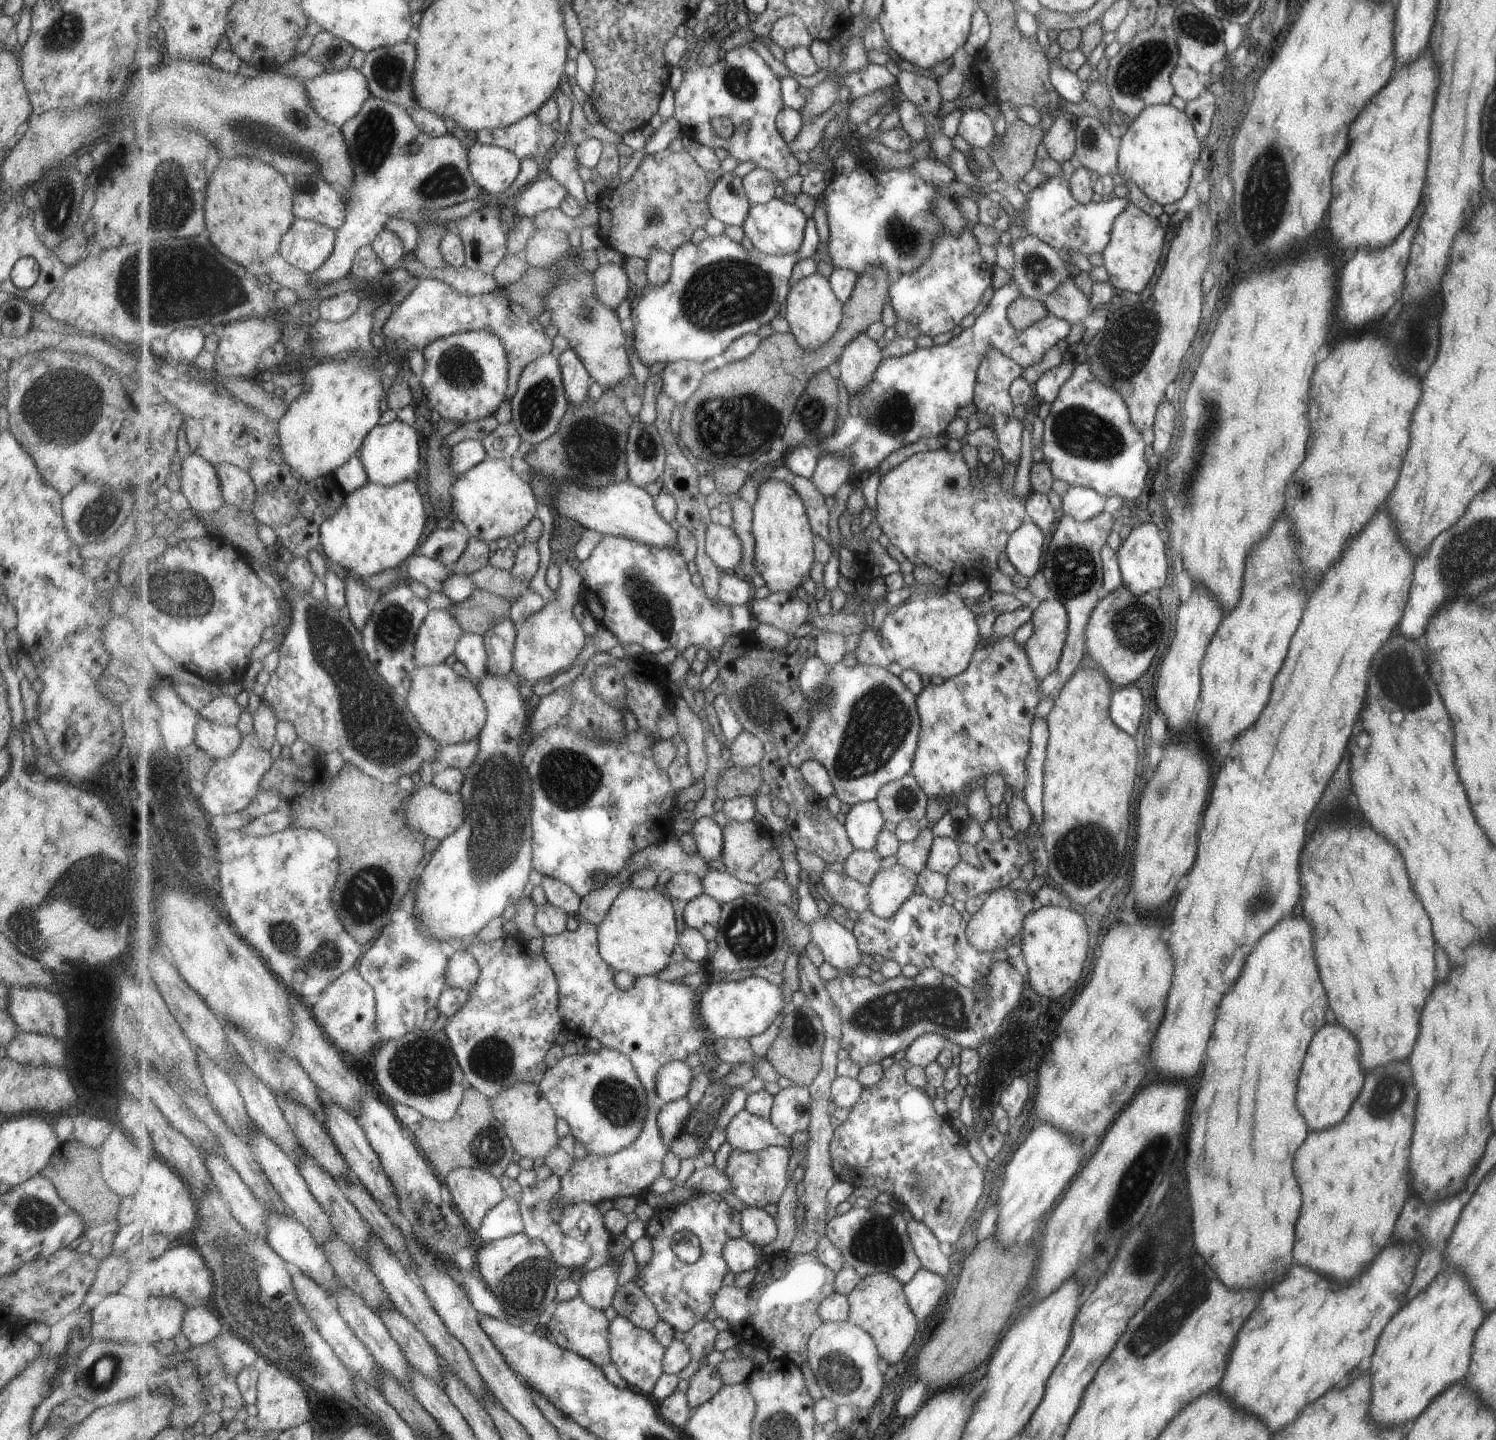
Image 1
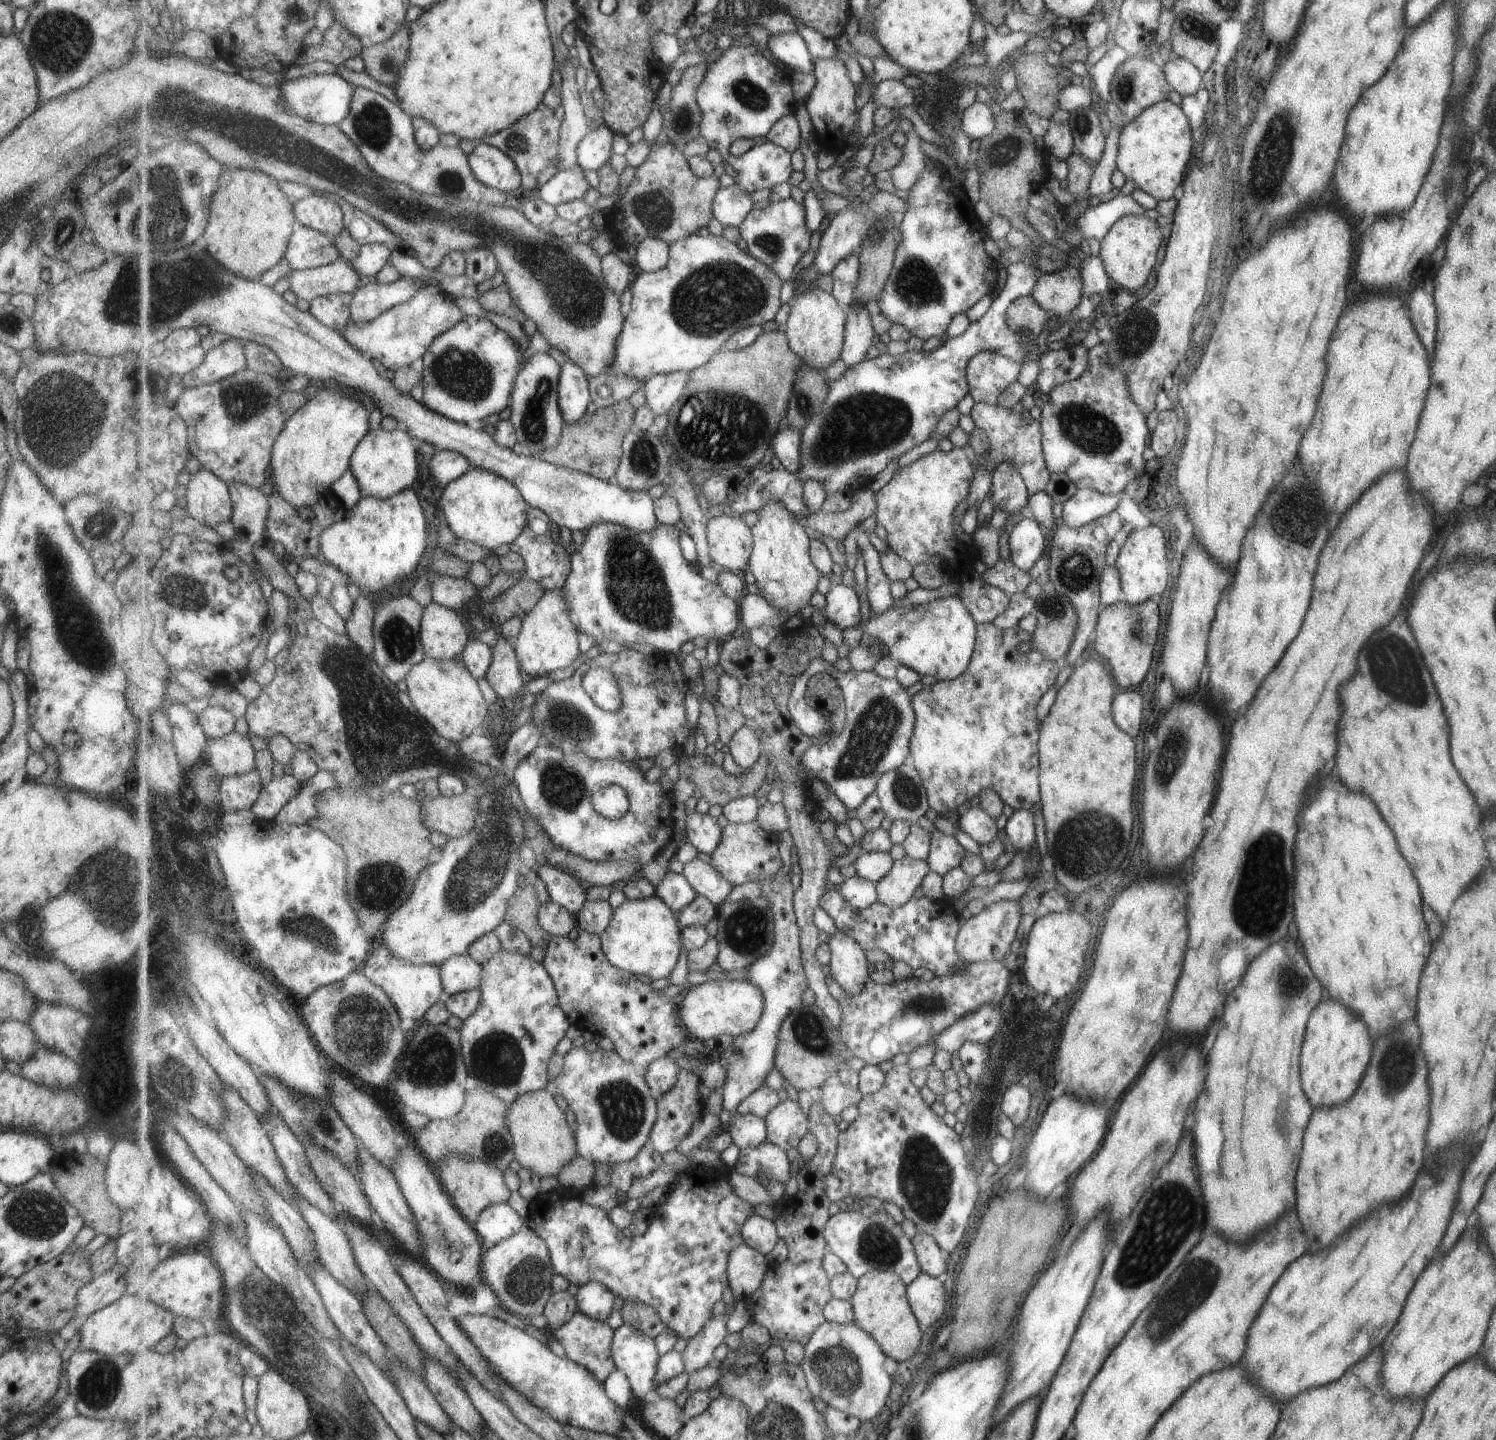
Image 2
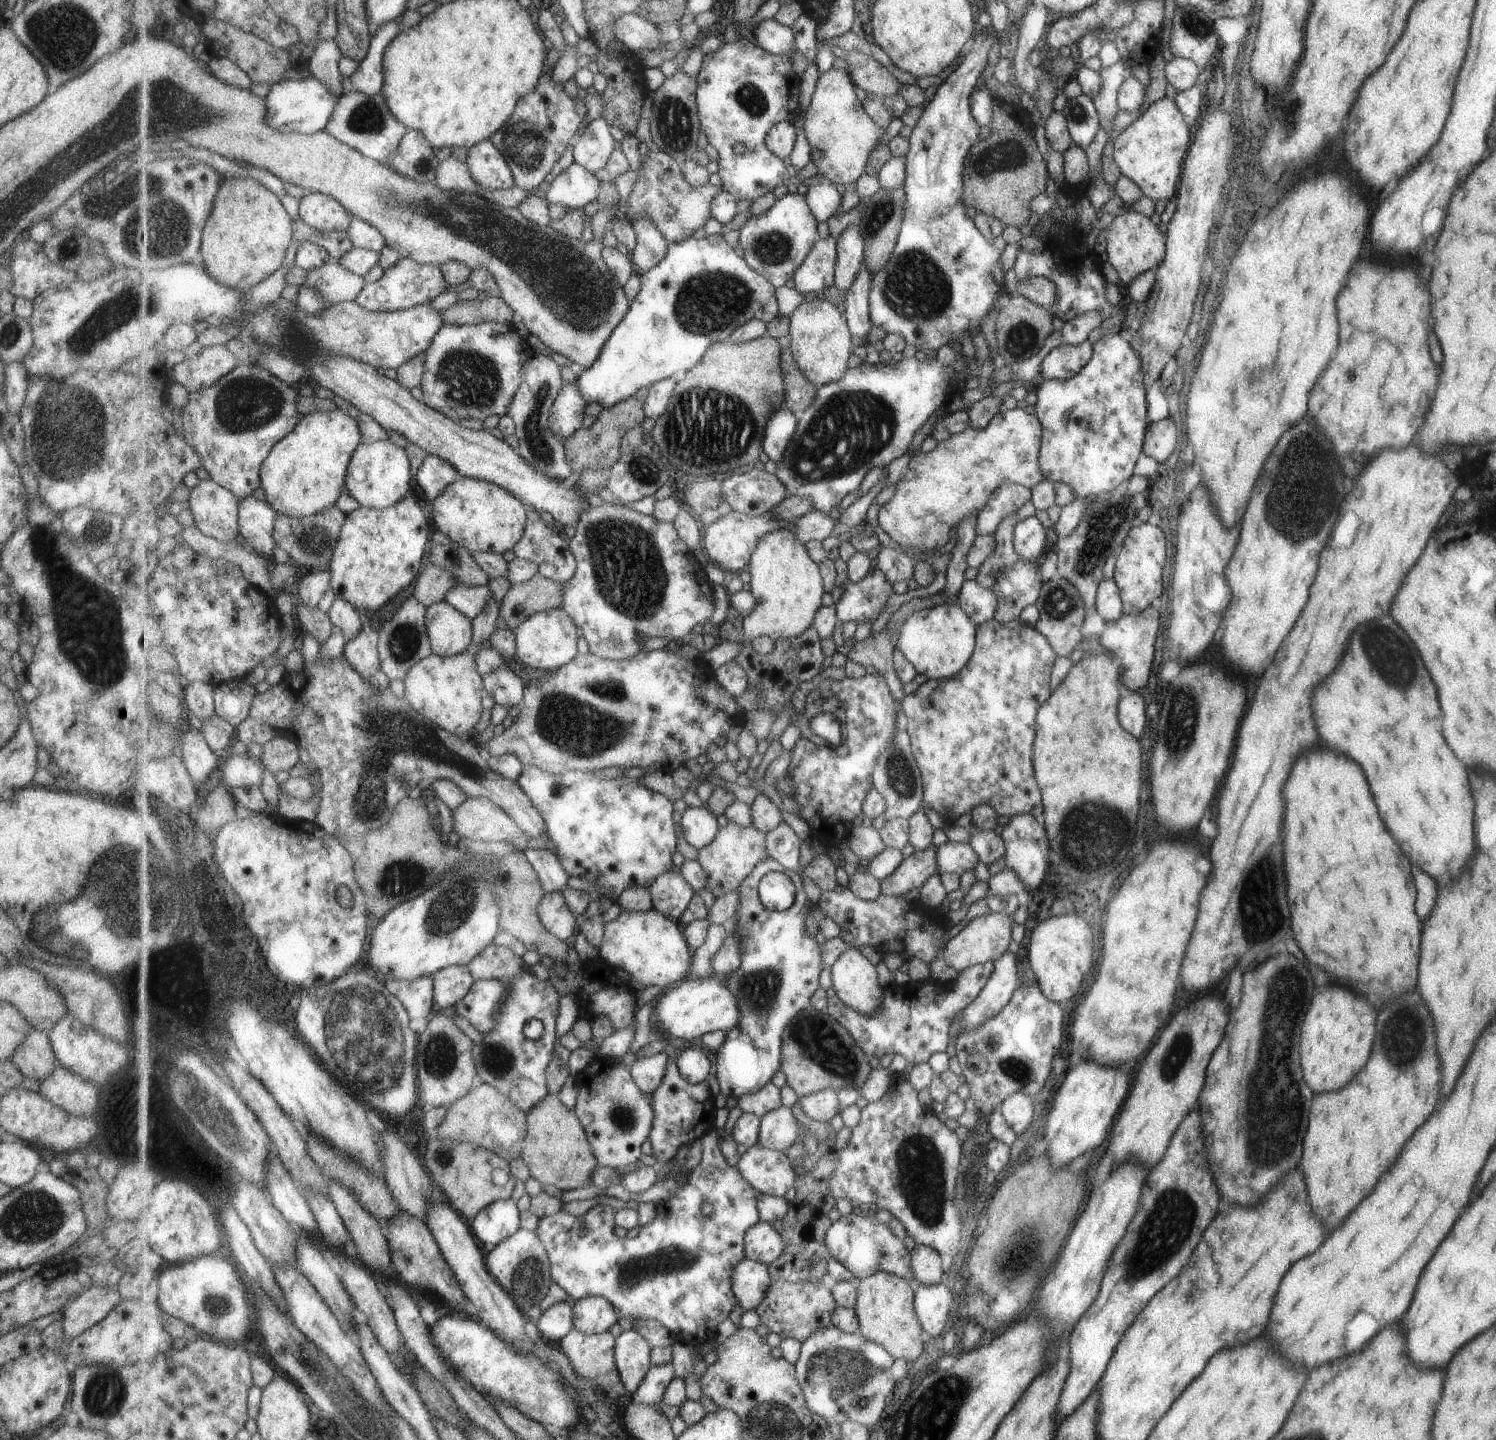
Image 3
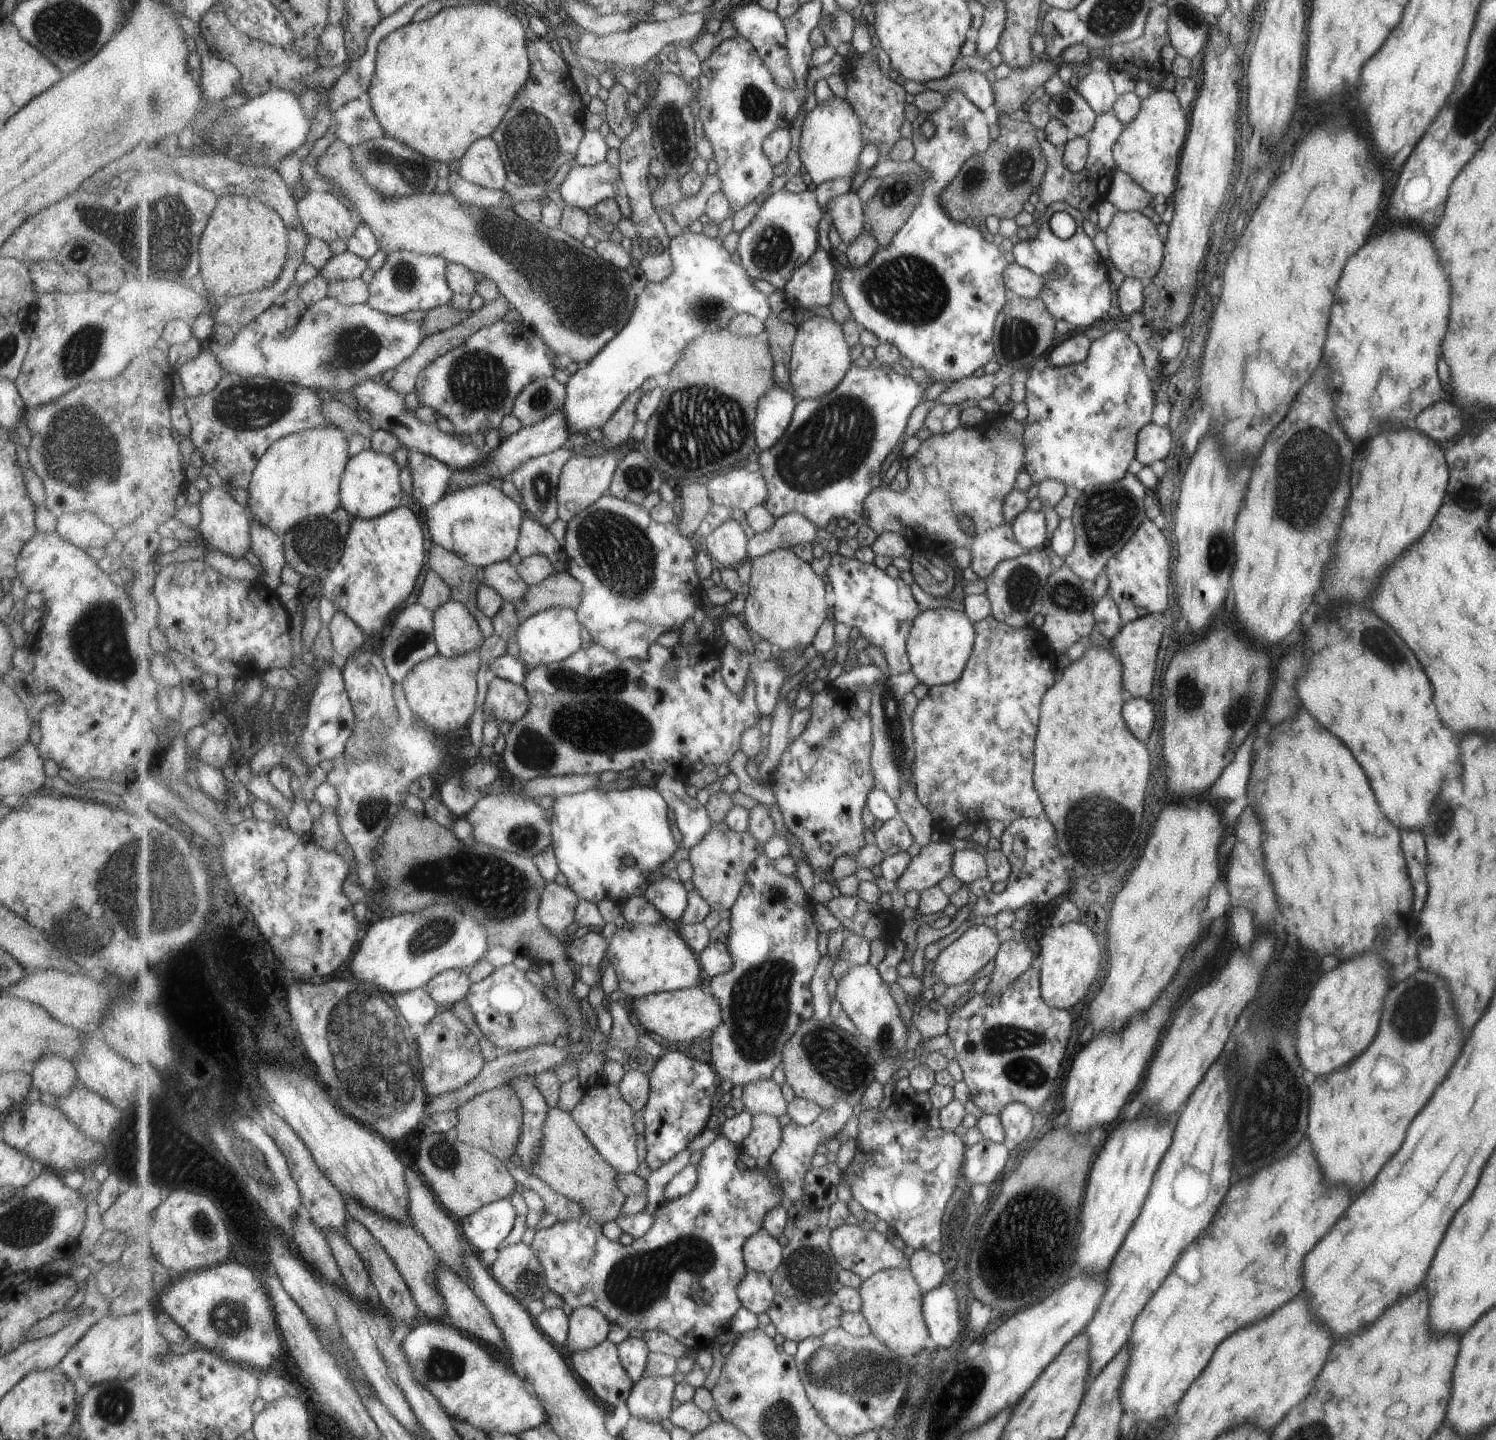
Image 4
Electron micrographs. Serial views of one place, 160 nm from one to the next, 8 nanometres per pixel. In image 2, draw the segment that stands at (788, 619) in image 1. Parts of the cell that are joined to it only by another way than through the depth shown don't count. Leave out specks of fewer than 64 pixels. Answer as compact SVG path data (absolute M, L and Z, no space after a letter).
M760 592L747 594L740 603L742 608L742 622L746 628L752 630L762 626L774 626L782 629L789 616L780 609L776 609Z

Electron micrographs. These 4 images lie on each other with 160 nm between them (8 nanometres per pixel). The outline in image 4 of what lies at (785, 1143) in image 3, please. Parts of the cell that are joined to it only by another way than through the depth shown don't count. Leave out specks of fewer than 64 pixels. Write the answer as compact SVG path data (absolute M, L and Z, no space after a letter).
M753 1115L753 1128L749 1136L742 1140L741 1152L747 1153L758 1161L769 1160L770 1156L782 1146L784 1126L776 1116Z

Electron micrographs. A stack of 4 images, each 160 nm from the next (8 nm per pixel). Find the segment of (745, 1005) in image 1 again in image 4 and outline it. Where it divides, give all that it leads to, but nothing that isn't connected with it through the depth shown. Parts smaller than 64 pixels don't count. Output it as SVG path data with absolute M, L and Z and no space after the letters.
M700 985L690 989L660 992L634 1000L634 1012L645 1031L658 1034L667 1041L686 1042L709 1036L723 1022L722 1006L711 992L705 992Z

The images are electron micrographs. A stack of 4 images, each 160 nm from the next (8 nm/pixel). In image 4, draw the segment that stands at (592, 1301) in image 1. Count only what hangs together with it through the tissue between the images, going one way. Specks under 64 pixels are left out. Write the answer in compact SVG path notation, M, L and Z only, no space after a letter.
M581 1307L570 1314L567 1346L571 1352L586 1351L607 1340L612 1322L599 1309Z

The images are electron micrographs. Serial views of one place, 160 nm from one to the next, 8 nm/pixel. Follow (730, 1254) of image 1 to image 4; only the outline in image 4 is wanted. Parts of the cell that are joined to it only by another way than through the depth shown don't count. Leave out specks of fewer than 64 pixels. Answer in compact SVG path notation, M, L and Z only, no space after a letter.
M750 1270L738 1286L738 1297L742 1306L755 1314L767 1313L774 1305L777 1296L772 1277L765 1273Z

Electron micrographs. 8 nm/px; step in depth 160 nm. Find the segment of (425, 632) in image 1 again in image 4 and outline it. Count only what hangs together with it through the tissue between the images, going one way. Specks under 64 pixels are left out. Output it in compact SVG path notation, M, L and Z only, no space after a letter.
M455 598L434 612L434 636L439 654L451 658L477 651L486 641L479 622L469 612L465 602Z

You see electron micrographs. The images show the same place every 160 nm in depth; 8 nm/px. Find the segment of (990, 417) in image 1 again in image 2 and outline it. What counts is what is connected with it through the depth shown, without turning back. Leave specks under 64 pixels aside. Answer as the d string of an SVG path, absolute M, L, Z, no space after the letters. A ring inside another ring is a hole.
M979 351L966 366L968 394L975 403L995 405L999 392L1016 380L1022 364L991 351ZM1001 461L991 472L990 498L994 504L993 510L998 508L1006 516L1019 513L1028 503L1028 490L1023 479L1017 474L1009 461Z

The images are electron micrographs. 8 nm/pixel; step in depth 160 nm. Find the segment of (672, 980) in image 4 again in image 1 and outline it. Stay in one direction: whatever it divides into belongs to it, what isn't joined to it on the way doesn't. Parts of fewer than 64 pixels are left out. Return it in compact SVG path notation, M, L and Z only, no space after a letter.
M628 886L598 926L602 957L615 970L625 971L635 978L665 970L671 964L671 954L680 942L680 935L675 906L662 888L645 890Z

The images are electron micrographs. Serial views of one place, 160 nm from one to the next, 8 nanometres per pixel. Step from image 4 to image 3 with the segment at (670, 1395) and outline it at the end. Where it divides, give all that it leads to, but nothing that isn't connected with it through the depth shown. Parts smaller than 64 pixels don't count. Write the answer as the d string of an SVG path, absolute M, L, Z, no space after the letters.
M667 1362L660 1366L652 1366L649 1374L643 1380L638 1392L633 1394L633 1402L636 1404L659 1404L664 1400L665 1392L675 1377L674 1364Z

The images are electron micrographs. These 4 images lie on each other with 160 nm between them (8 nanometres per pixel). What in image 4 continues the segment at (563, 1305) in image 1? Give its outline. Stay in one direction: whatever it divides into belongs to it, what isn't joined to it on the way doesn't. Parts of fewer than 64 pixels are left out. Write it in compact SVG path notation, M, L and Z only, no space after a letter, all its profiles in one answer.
M606 1340L586 1351L573 1351L574 1370L587 1382L596 1395L611 1406L628 1404L637 1384L623 1366L618 1344Z

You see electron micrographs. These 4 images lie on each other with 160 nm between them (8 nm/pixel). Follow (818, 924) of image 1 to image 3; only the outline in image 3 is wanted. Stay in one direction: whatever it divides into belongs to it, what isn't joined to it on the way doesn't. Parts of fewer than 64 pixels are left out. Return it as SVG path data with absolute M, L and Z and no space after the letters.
M856 947L841 954L831 975L834 988L847 1006L867 1016L881 1008L884 988L879 984L877 966Z

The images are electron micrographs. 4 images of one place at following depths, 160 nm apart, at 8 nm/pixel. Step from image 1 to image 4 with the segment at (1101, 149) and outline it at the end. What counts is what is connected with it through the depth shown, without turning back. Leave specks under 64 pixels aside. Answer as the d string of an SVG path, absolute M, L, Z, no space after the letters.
M1072 88L1052 95L1047 110L1050 117L1058 118L1066 126L1069 138L1087 136L1096 117L1086 100Z

